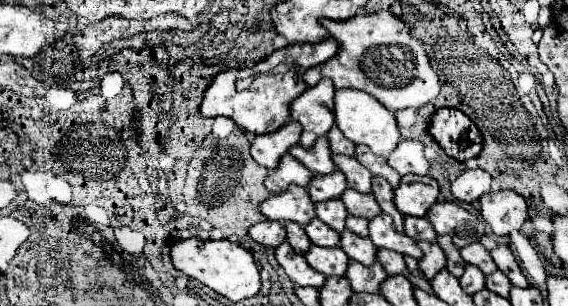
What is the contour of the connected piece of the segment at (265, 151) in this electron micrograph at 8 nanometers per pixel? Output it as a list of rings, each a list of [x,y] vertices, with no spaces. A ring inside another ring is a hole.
[[[290,120],[288,124],[284,124],[282,128],[270,134],[254,136],[254,140],[250,142],[250,154],[260,166],[274,170],[274,166],[278,166],[278,158],[282,158],[282,154],[286,154],[290,146],[298,142],[300,132],[302,132],[302,126]]]

